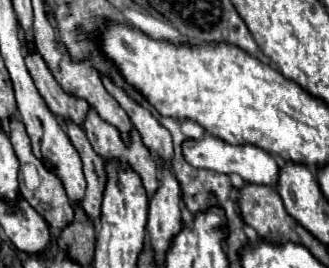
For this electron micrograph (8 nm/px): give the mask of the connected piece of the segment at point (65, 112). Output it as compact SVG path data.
M34 51L34 55L26 55L26 67L36 83L36 89L40 91L42 99L46 101L48 109L64 123L66 119L72 119L76 125L82 127L86 115L88 115L88 103L82 99L76 99L60 89L60 85L54 81L52 73L48 71L44 59Z

